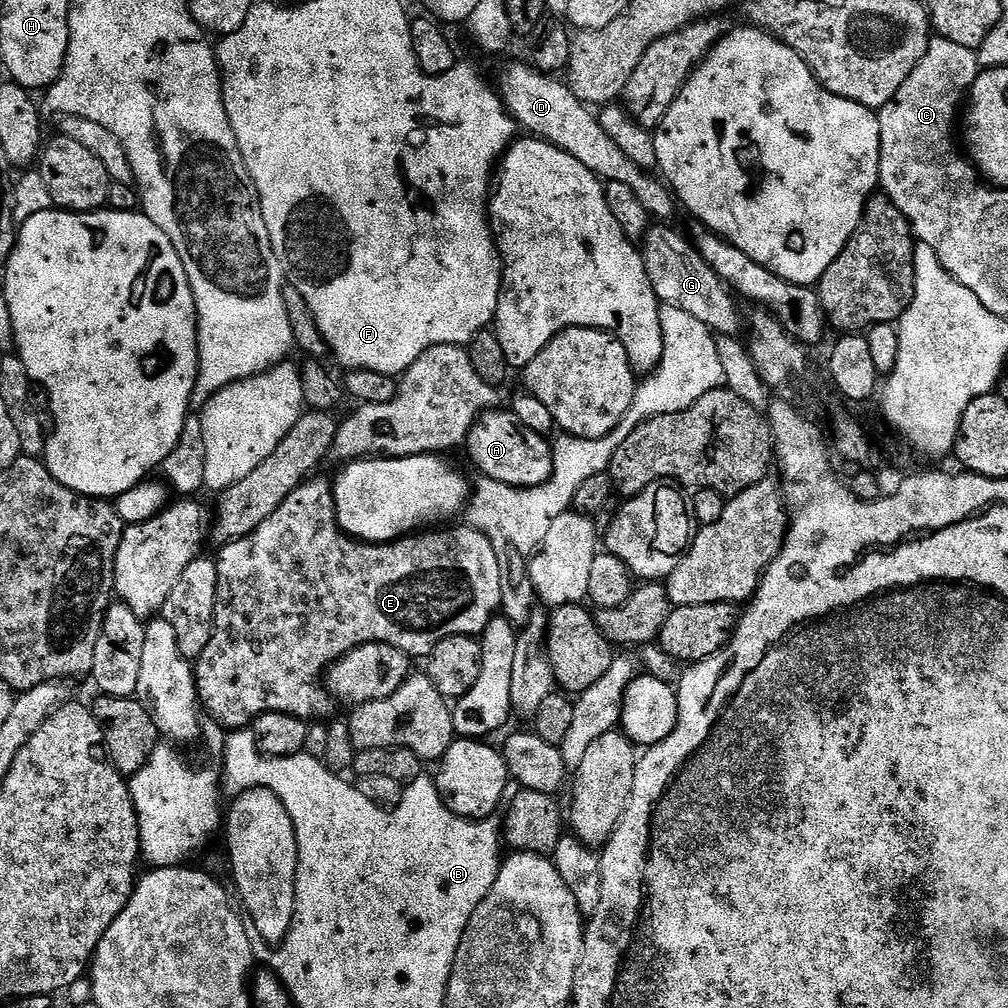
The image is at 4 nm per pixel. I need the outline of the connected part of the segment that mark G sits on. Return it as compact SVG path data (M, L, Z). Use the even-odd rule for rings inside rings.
M668 226L656 227L660 228L649 227L643 237L642 259L644 261L644 270L648 275L648 281L654 290L657 300L660 301L661 305L669 308L686 310L686 314L698 318L698 322L702 322L712 329L716 336L736 336L739 333L740 316L736 313L736 306L732 302L732 300L734 301L733 295L726 289L724 281L716 277L715 270L690 247L689 241L685 237L684 241L682 237L675 236L668 229Z

